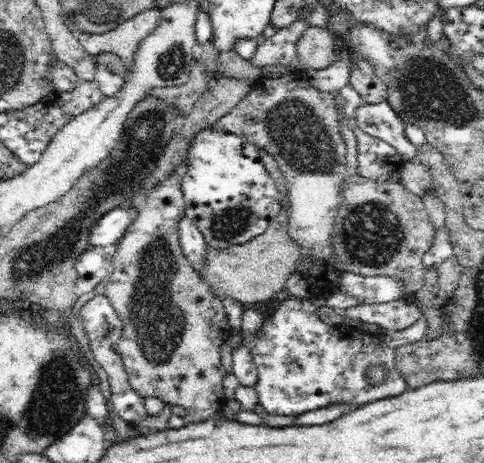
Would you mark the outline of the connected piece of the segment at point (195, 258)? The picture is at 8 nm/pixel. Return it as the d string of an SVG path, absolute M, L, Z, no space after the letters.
M185 214L178 222L178 239L182 253L196 268L206 262L206 250L209 246L200 229Z

